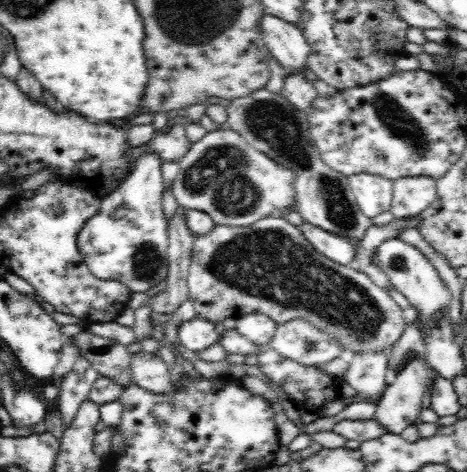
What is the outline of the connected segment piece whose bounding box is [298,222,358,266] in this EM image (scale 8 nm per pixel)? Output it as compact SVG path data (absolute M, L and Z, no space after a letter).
M302 224L298 226L300 232L306 236L306 240L310 242L312 248L316 248L320 254L328 256L330 260L348 266L354 260L354 254L358 252L358 242L344 238L344 236L336 236L332 232L326 232L314 224Z

